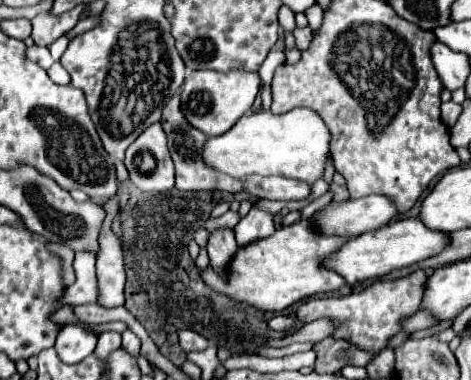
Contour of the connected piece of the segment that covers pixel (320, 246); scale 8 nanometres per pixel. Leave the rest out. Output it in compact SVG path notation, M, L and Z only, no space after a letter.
M303 219L289 227L277 229L271 237L257 239L251 245L241 245L233 259L227 263L227 277L221 277L215 269L199 269L201 279L217 293L227 295L231 301L247 303L259 311L283 311L293 303L301 303L317 293L337 291L345 285L345 279L333 271L321 267L321 261L337 251L347 239L341 237L321 237L317 235L309 221Z

